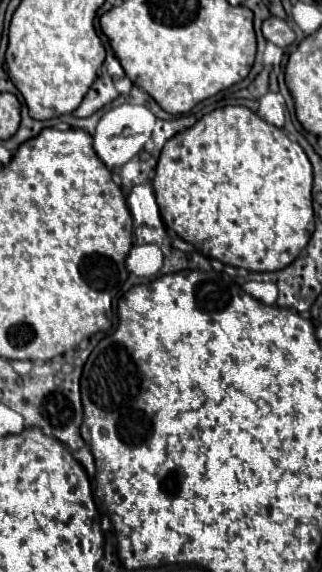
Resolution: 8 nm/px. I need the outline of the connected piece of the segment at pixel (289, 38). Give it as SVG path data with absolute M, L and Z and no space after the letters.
M270 17L270 19L266 19L266 21L262 23L262 35L264 35L268 41L276 43L278 47L288 47L288 45L296 39L296 35L294 35L294 31L288 27L288 23L286 23L284 19L278 19L278 17Z

